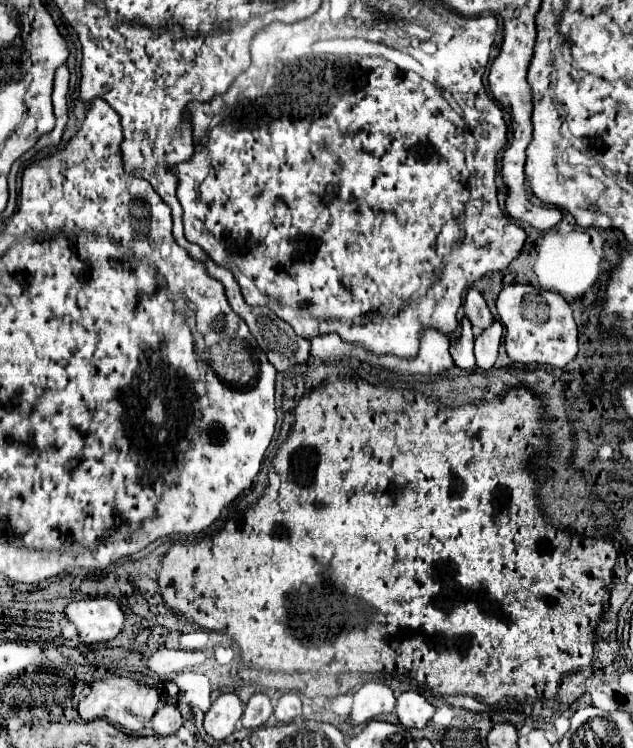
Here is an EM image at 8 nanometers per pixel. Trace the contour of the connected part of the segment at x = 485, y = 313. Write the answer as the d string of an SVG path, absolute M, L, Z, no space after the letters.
M470 288L464 298L464 316L470 320L474 334L480 334L482 330L490 328L490 324L494 322L492 314L486 306L486 300L482 298L482 294L476 288Z

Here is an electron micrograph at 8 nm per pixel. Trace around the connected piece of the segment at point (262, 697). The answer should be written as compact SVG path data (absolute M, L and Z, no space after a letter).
M254 694L248 700L246 710L242 714L242 726L250 728L250 730L256 730L256 728L260 728L262 724L268 722L270 714L272 714L270 698L266 694Z

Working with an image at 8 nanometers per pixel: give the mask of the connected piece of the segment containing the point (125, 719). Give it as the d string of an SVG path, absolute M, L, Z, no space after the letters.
M110 676L110 678L104 678L104 680L96 680L96 682L92 684L90 694L88 694L88 696L80 702L80 706L78 706L78 714L80 714L80 718L82 718L84 722L96 720L96 718L104 718L104 720L108 720L110 724L124 728L126 732L138 732L138 730L142 730L142 728L150 722L150 718L156 714L158 702L160 702L160 694L158 694L156 688L142 686L142 684L138 684L136 680L132 680L132 678Z

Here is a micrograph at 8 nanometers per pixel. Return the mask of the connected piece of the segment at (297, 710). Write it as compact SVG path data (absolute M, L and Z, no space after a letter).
M286 692L284 696L280 696L276 708L274 708L274 718L278 722L292 722L302 714L302 700L296 692Z

